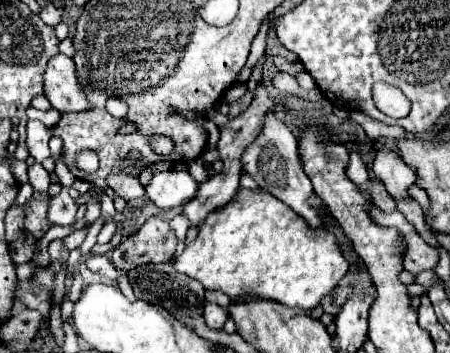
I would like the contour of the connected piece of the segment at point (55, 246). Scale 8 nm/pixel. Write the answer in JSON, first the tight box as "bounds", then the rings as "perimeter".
{"bounds":[48,239,70,264],"perimeter":[[[55,239],[50,242],[48,246],[48,252],[50,254],[50,258],[60,264],[63,264],[67,261],[70,253],[65,249],[63,242],[60,239]]]}

